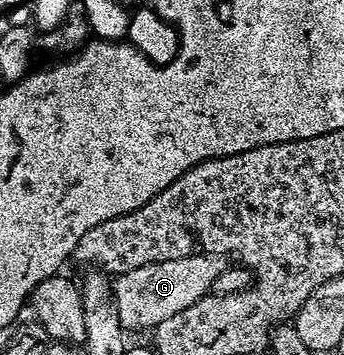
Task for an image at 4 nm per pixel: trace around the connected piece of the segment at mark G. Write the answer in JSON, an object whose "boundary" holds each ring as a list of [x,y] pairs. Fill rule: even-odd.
{"boundary":[[[194,251],[187,256],[157,261],[118,274],[111,283],[111,299],[124,330],[155,329],[188,305],[204,299],[213,289],[215,277],[223,273],[226,260],[220,255]]]}

